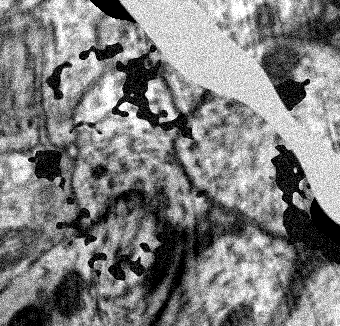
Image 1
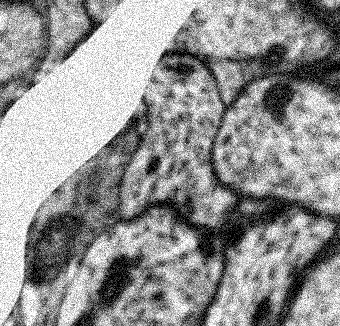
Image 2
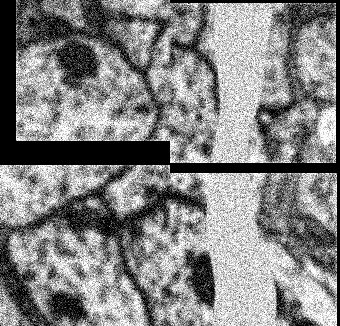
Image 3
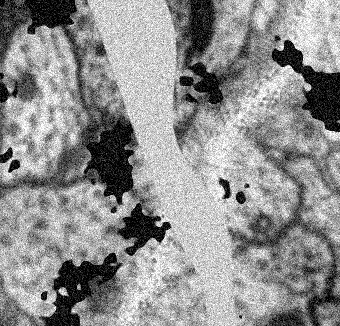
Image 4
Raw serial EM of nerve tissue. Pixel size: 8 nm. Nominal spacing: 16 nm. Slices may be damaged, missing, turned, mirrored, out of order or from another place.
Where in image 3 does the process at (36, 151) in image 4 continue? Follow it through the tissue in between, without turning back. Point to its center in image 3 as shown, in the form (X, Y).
(68, 260)

